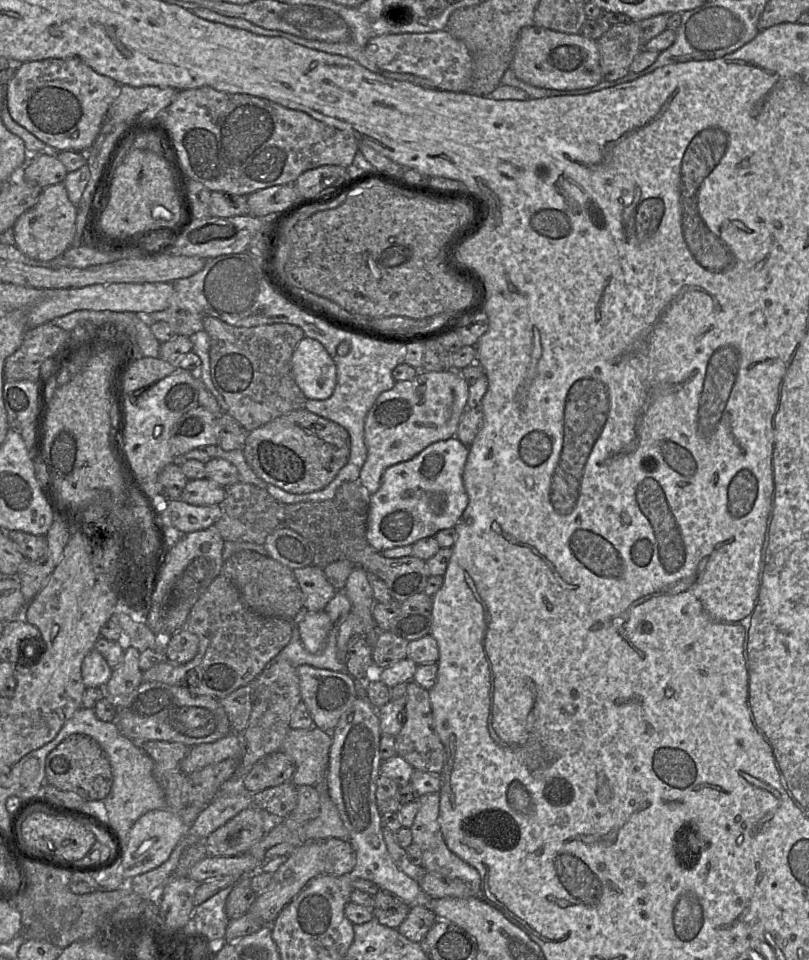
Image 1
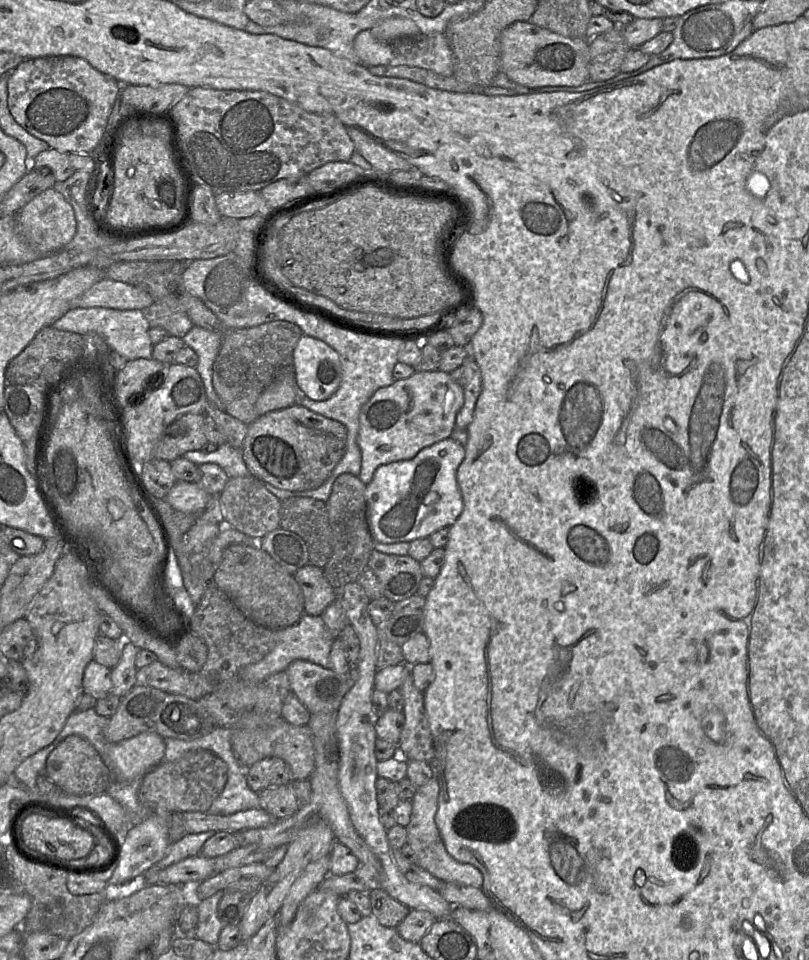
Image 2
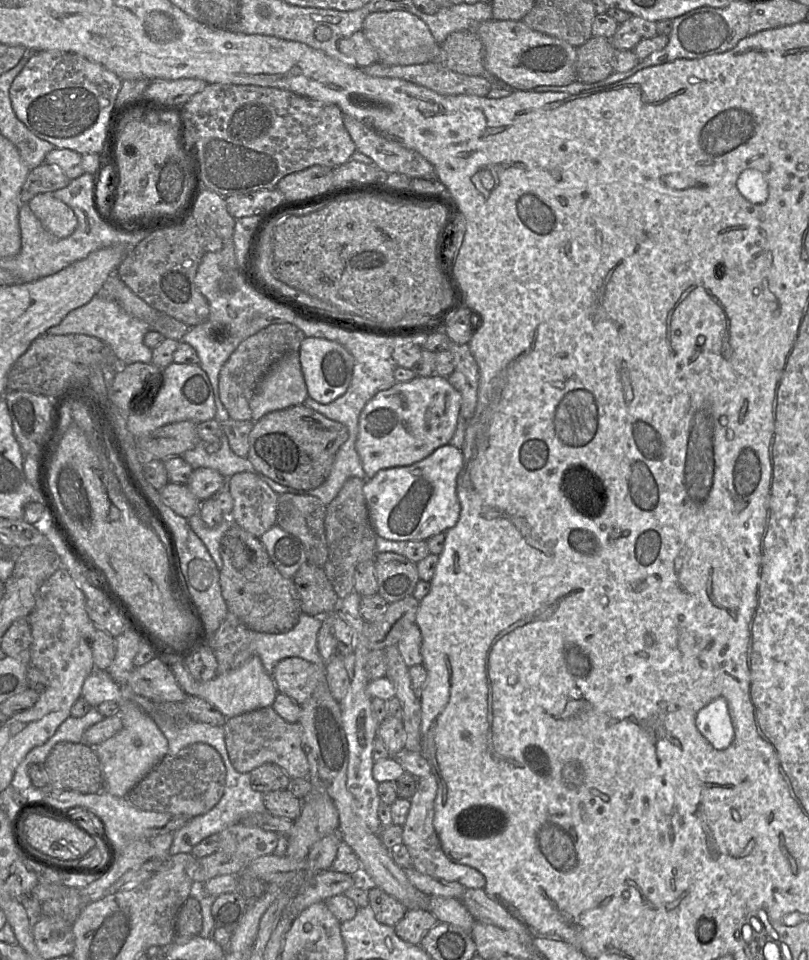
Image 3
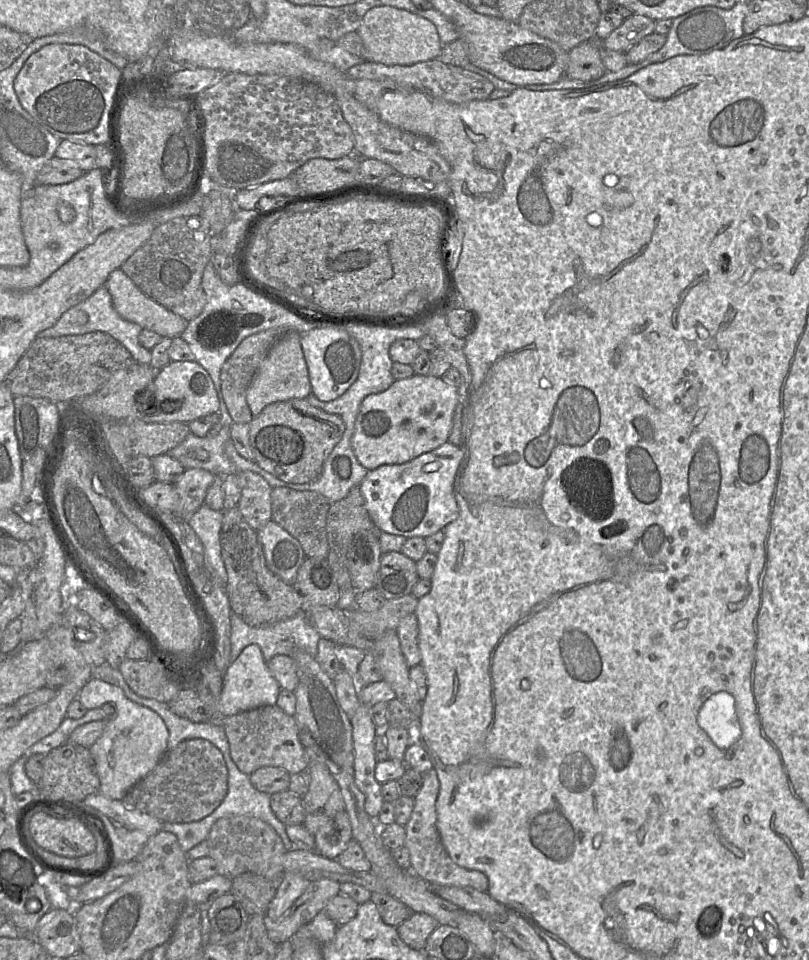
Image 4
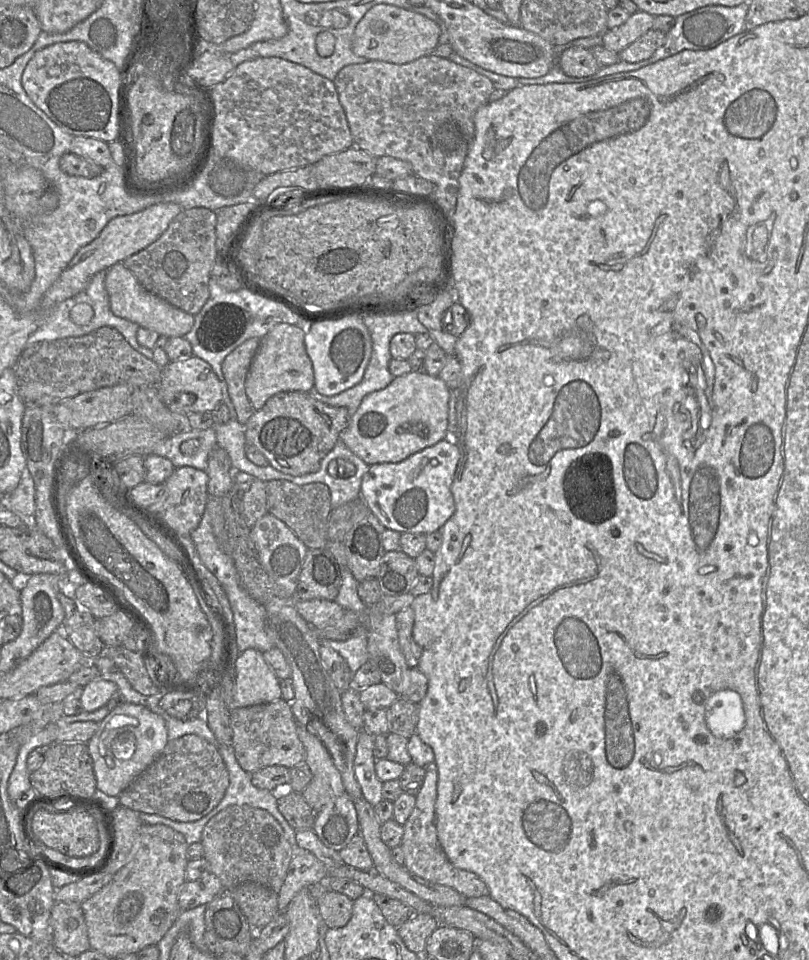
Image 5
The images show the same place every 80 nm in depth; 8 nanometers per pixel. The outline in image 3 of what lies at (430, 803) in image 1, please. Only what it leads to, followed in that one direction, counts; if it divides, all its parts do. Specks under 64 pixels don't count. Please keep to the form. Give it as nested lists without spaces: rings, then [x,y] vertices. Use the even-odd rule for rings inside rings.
[[[433,773],[419,778],[415,794],[411,798],[411,807],[403,827],[403,842],[411,856],[412,868],[422,874],[445,881],[456,881],[466,888],[484,888],[486,880],[483,874],[471,866],[457,864],[444,853],[440,839],[435,831],[434,802],[437,795],[437,780]]]

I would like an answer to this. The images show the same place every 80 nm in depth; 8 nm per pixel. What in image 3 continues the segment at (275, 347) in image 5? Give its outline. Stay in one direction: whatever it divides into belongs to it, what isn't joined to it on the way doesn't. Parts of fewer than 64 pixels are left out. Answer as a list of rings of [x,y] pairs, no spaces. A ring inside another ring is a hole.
[[[299,350],[290,351],[277,361],[258,383],[250,400],[252,421],[266,414],[303,404],[308,398]]]

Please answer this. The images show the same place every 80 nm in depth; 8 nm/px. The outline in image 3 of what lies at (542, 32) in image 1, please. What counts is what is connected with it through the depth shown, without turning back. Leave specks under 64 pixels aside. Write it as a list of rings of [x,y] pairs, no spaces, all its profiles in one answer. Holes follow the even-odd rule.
[[[487,20],[474,29],[484,48],[484,67],[492,76],[516,90],[536,86],[567,86],[577,80],[576,48],[561,39],[528,27],[522,20]]]

